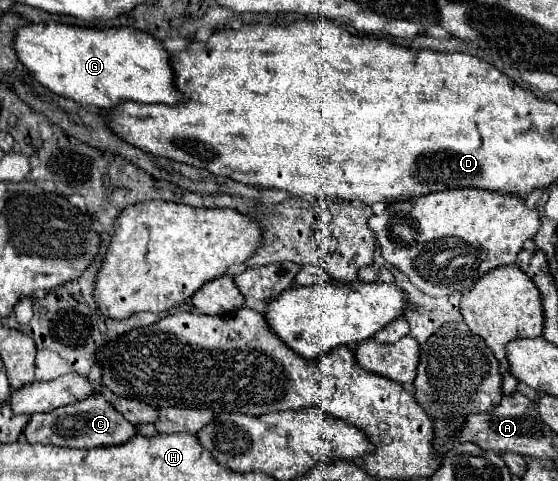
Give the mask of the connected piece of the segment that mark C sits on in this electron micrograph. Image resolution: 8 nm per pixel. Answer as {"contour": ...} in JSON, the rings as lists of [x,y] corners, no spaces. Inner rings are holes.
{"contour":[[[90,395],[84,401],[76,401],[74,405],[58,407],[50,413],[36,413],[30,417],[24,435],[28,443],[42,443],[42,445],[60,445],[72,449],[94,449],[94,447],[114,447],[122,445],[128,439],[138,435],[136,425],[128,423],[128,419],[102,395]]]}

